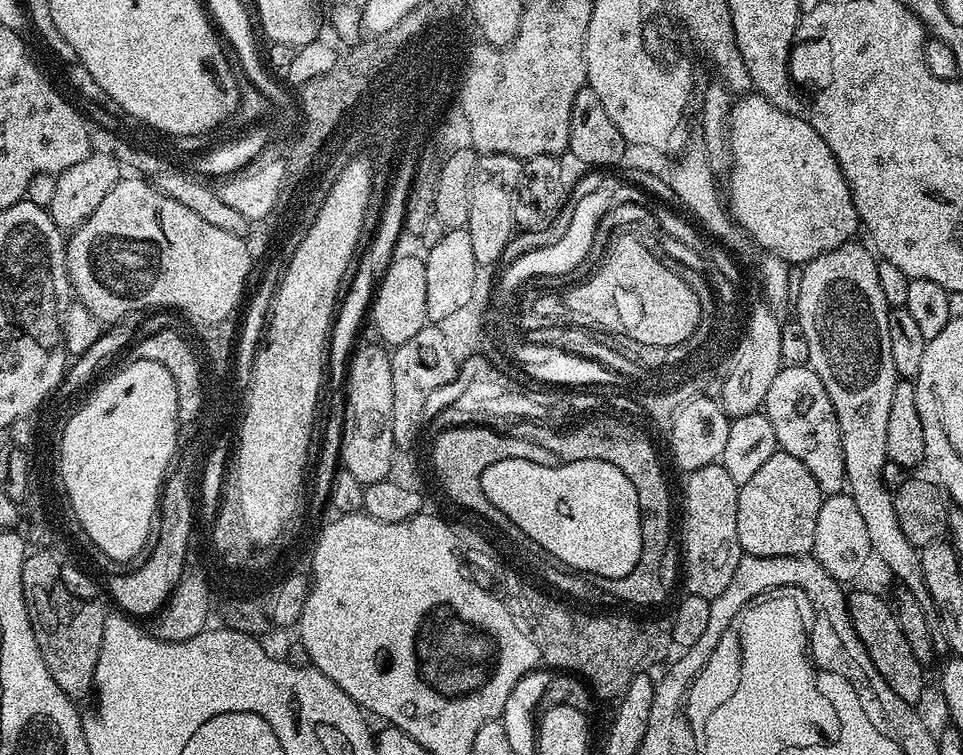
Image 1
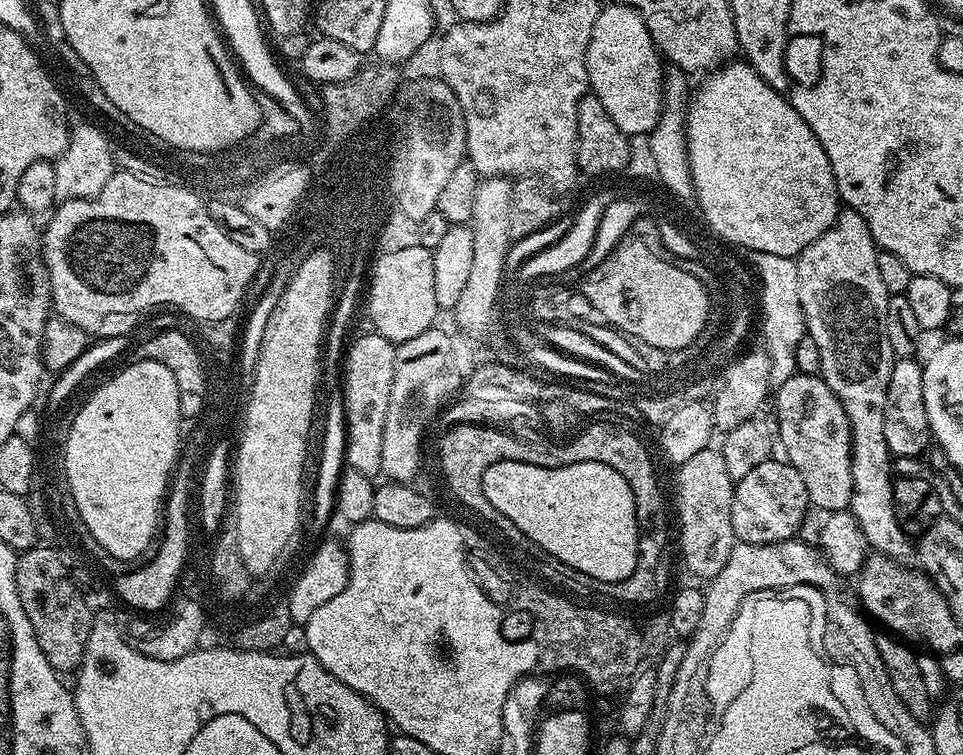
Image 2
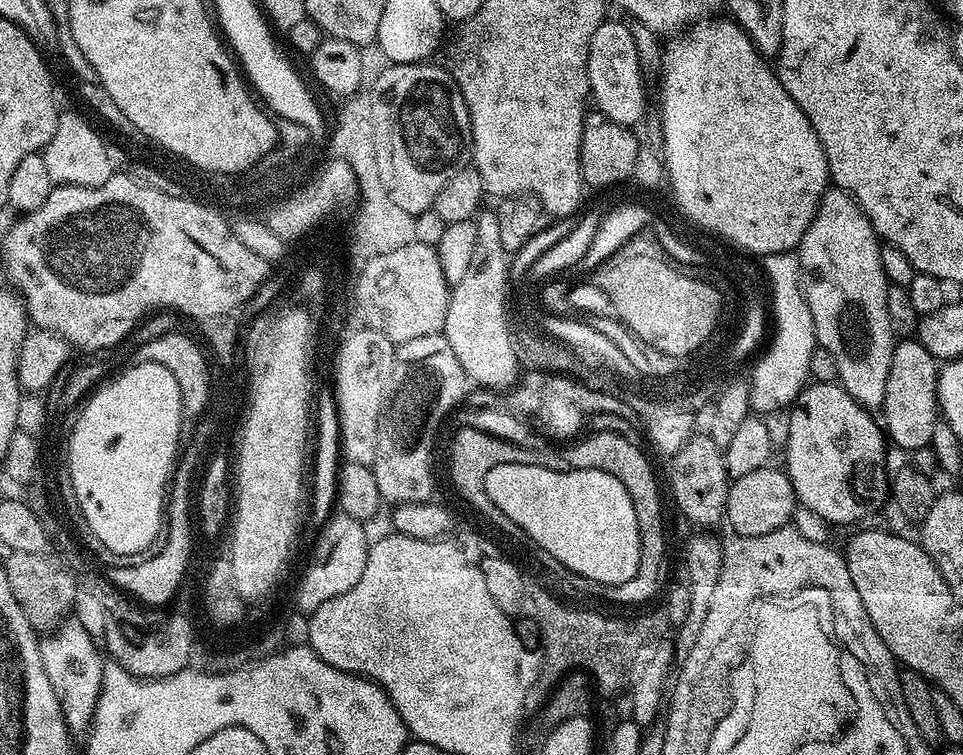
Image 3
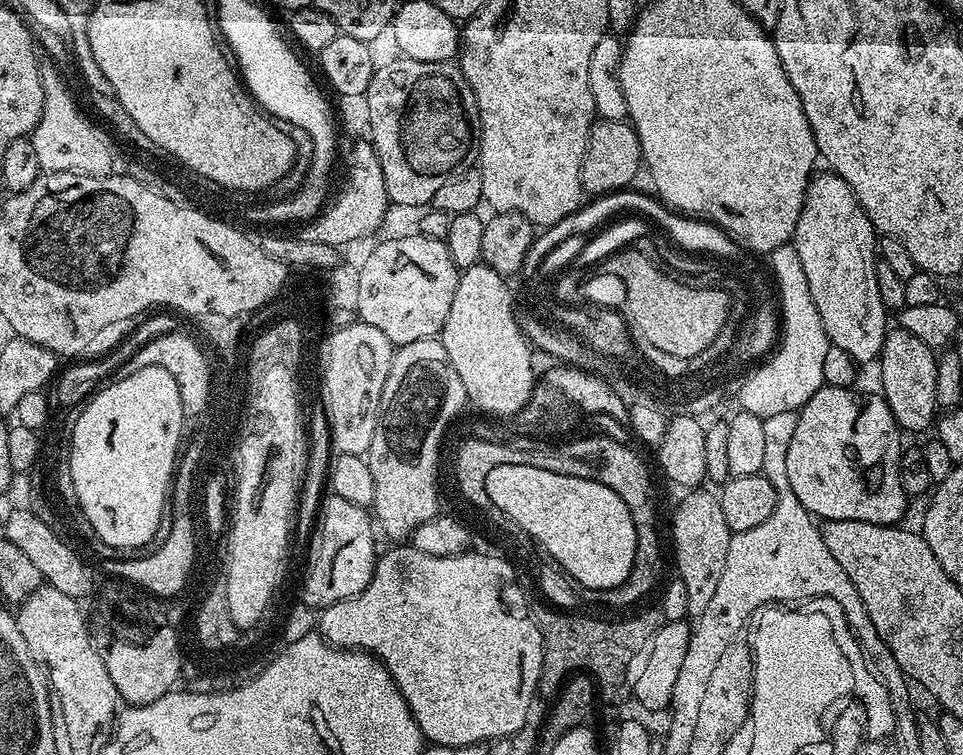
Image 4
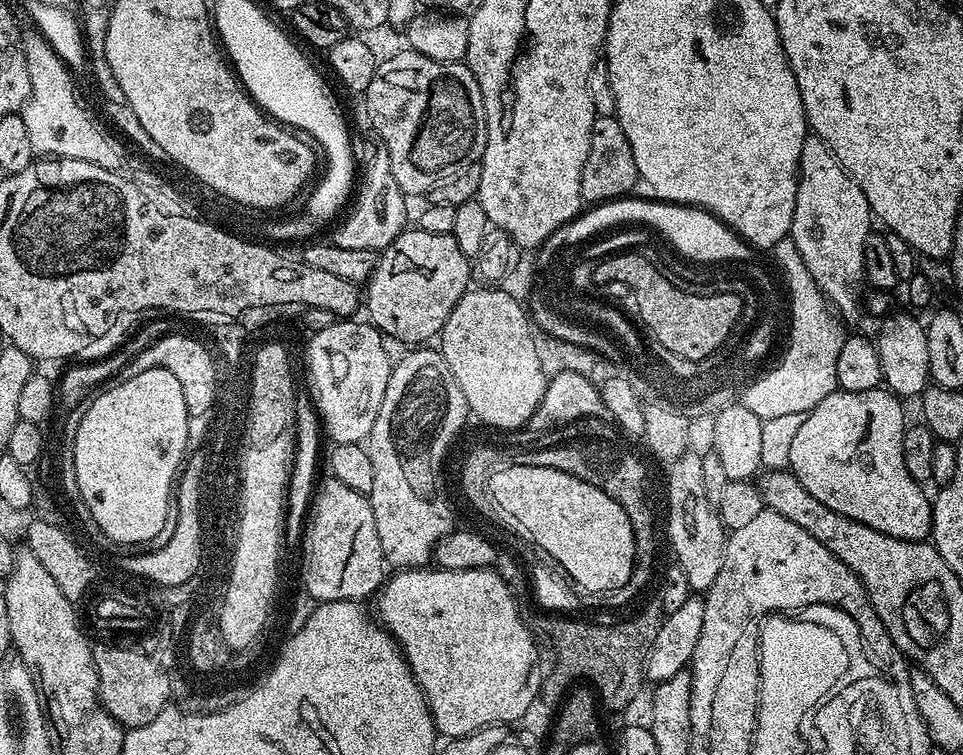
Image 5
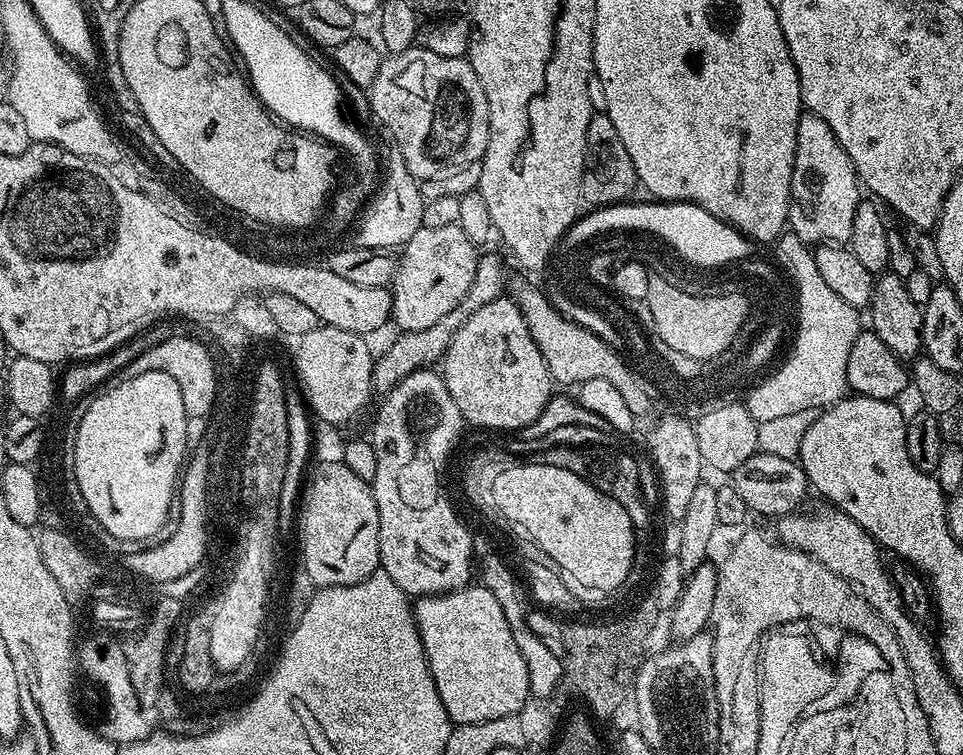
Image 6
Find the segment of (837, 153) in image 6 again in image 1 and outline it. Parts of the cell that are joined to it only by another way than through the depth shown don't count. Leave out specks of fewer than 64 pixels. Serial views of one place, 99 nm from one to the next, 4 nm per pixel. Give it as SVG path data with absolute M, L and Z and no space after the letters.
M849 242L826 254L818 254L818 258L799 269L800 285L794 293L794 320L802 326L802 334L806 334L806 343L810 345L807 367L812 368L818 378L822 378L822 386L838 418L842 434L846 492L852 496L863 521L866 522L872 556L876 560L880 559L900 579L898 582L901 587L914 594L926 622L930 622L930 626L936 630L940 626L940 615L934 606L934 598L930 598L930 590L926 590L926 580L922 578L920 549L914 547L906 534L902 534L902 526L898 526L898 514L894 514L893 493L884 485L884 466L889 463L886 454L886 426L890 419L890 402L894 399L894 386L898 377L894 370L894 358L890 354L890 337L886 326L890 309L878 282L877 257L867 247L864 249L856 243Z

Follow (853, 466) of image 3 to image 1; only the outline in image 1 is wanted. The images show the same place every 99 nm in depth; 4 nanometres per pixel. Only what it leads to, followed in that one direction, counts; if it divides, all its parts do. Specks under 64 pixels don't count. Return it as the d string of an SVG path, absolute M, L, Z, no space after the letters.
M784 366L770 382L762 409L774 426L779 451L794 454L818 482L825 497L843 493L846 488L844 479L844 455L842 454L842 434L834 406L822 386L822 378L807 366Z

